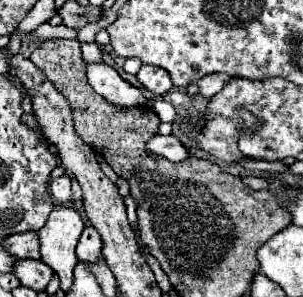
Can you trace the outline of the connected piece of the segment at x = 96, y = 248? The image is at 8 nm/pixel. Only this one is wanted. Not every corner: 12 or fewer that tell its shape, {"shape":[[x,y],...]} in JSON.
{"shape":[[92,226],[78,240],[76,258],[98,260],[100,234]]}

